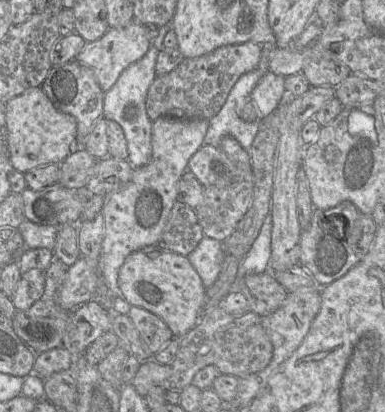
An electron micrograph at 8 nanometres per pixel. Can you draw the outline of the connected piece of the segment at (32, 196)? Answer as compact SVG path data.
M59 182L40 190L26 188L22 193L27 220L40 225L78 224L86 201L93 195L86 186L67 188Z

